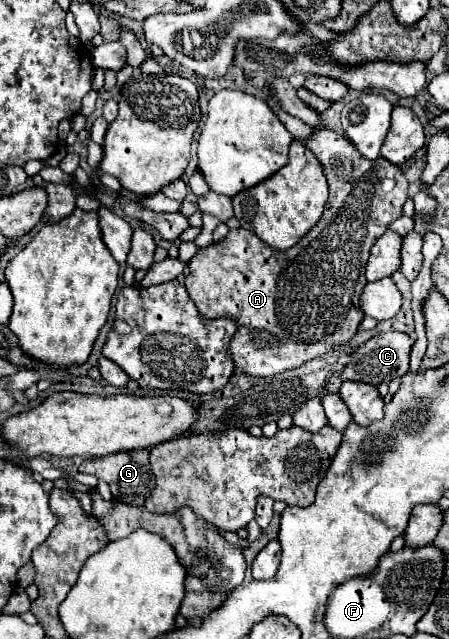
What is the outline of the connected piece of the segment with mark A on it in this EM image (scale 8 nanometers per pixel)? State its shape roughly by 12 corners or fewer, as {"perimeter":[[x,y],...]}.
{"perimeter":[[313,130],[315,228],[269,248],[237,228],[185,286],[235,320],[235,368],[267,378],[355,336],[369,250],[407,178]]}

